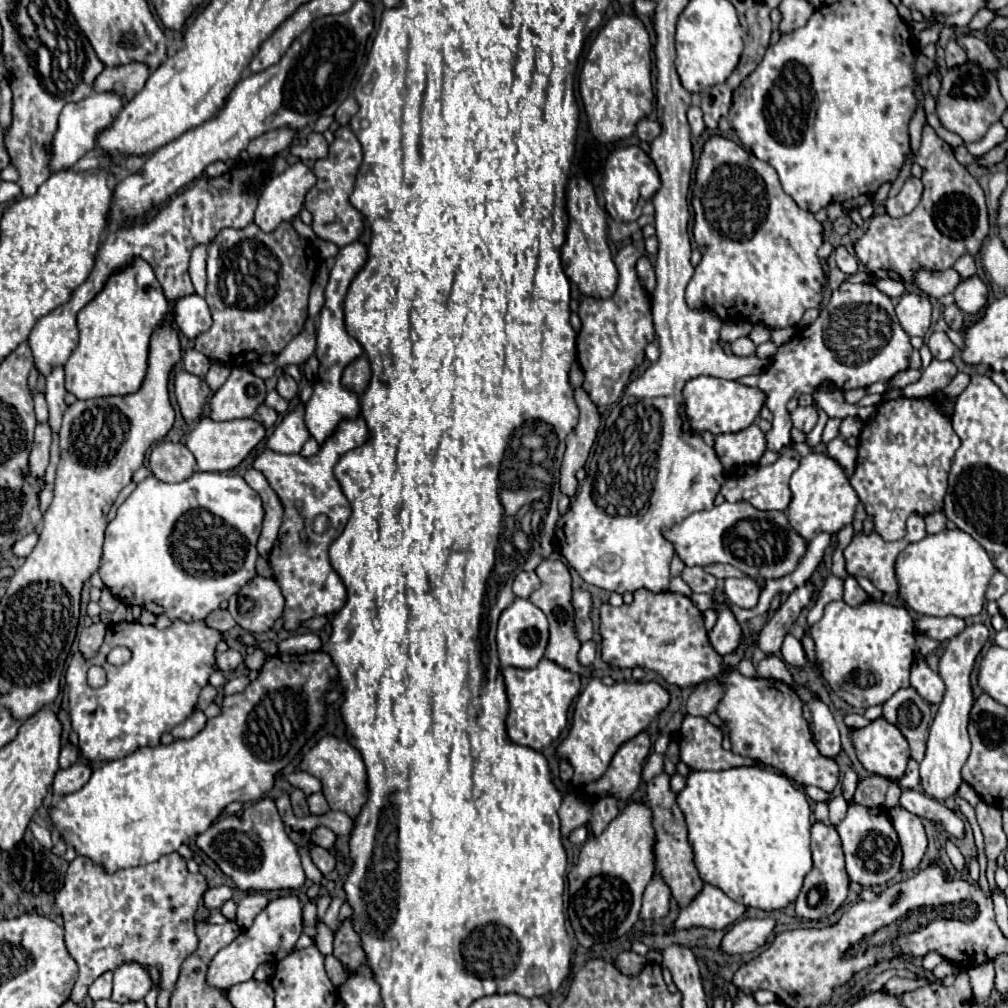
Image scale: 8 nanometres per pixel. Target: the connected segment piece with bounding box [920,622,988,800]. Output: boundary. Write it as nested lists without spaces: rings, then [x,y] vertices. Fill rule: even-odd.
[[[974,622],[966,626],[960,634],[956,634],[952,640],[948,640],[948,646],[944,648],[944,654],[940,656],[940,662],[938,662],[938,672],[946,684],[946,694],[930,726],[926,756],[920,762],[922,788],[928,796],[936,800],[946,800],[948,796],[954,796],[962,782],[960,770],[964,762],[968,760],[970,746],[972,746],[970,736],[968,736],[968,720],[970,720],[970,710],[974,704],[970,674],[976,664],[976,656],[980,654],[986,640],[988,640],[988,628],[982,622]]]

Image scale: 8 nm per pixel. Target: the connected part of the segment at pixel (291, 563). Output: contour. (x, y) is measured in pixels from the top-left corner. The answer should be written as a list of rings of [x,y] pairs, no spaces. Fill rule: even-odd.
[[[358,416],[352,420],[342,420],[336,432],[320,446],[316,456],[302,458],[300,454],[276,454],[272,450],[264,450],[254,460],[254,468],[266,476],[268,484],[284,506],[284,522],[268,562],[286,600],[284,630],[288,632],[296,632],[302,622],[318,614],[336,614],[346,604],[344,582],[328,560],[328,548],[340,536],[352,512],[338,480],[334,478],[334,464],[340,460],[340,456],[344,456],[344,452],[364,444],[366,440],[368,428],[364,418]],[[318,514],[326,514],[330,520],[330,526],[322,534],[312,530],[312,522]]]

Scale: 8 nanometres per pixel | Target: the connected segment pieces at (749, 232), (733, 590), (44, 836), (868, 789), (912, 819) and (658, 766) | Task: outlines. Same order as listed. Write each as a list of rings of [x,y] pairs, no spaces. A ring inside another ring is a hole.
[[[712,136],[706,144],[704,144],[704,150],[702,150],[702,158],[700,158],[700,164],[698,164],[698,170],[696,170],[696,182],[692,186],[692,206],[694,206],[694,240],[696,244],[700,246],[700,252],[702,252],[702,260],[700,264],[696,266],[696,272],[686,288],[686,302],[688,306],[692,308],[700,308],[700,306],[706,306],[710,308],[712,312],[716,312],[720,316],[722,322],[752,322],[752,324],[762,324],[762,326],[774,326],[774,328],[784,328],[784,326],[796,326],[802,318],[802,314],[808,310],[808,308],[818,308],[822,298],[824,298],[824,292],[826,292],[826,286],[824,286],[824,272],[822,272],[822,266],[820,266],[820,260],[816,256],[816,250],[820,248],[822,244],[822,236],[824,236],[824,230],[822,230],[822,224],[814,218],[814,214],[806,212],[806,210],[800,210],[794,200],[782,190],[780,186],[780,180],[776,176],[776,170],[770,166],[770,164],[764,164],[762,160],[758,160],[756,156],[752,156],[752,152],[746,152],[742,146],[734,144],[732,140],[728,138],[722,138],[722,136]]]
[[[728,578],[724,584],[724,596],[740,608],[754,608],[758,604],[760,590],[752,578]]]
[[[33,819],[30,821],[29,828],[36,840],[38,840],[44,848],[48,850],[52,850],[52,848],[54,848],[54,844],[52,844],[51,840],[51,832],[49,830],[37,825]]]
[[[872,774],[872,776],[858,782],[854,802],[860,806],[866,806],[866,808],[878,808],[886,800],[886,790],[890,784],[892,784],[890,778]]]
[[[894,806],[890,810],[890,820],[892,820],[892,826],[898,832],[902,854],[904,854],[902,870],[912,872],[912,870],[918,868],[918,864],[920,864],[920,860],[926,852],[926,846],[928,846],[924,824],[918,816],[910,814],[902,806]]]
[[[652,752],[652,754],[648,756],[648,762],[646,762],[644,770],[642,770],[642,780],[648,782],[650,778],[658,776],[658,774],[664,770],[664,760],[666,760],[664,754],[656,754],[656,752]]]

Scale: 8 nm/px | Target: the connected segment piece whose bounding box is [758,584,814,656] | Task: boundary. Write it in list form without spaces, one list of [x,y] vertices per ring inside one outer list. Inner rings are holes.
[[[806,584],[806,586],[798,588],[798,590],[794,590],[788,596],[788,600],[776,610],[776,614],[766,622],[766,626],[760,632],[760,642],[758,642],[760,650],[766,656],[772,656],[772,654],[780,652],[782,640],[788,634],[788,628],[792,626],[792,622],[796,620],[800,610],[810,604],[812,592],[814,592],[812,584]]]

